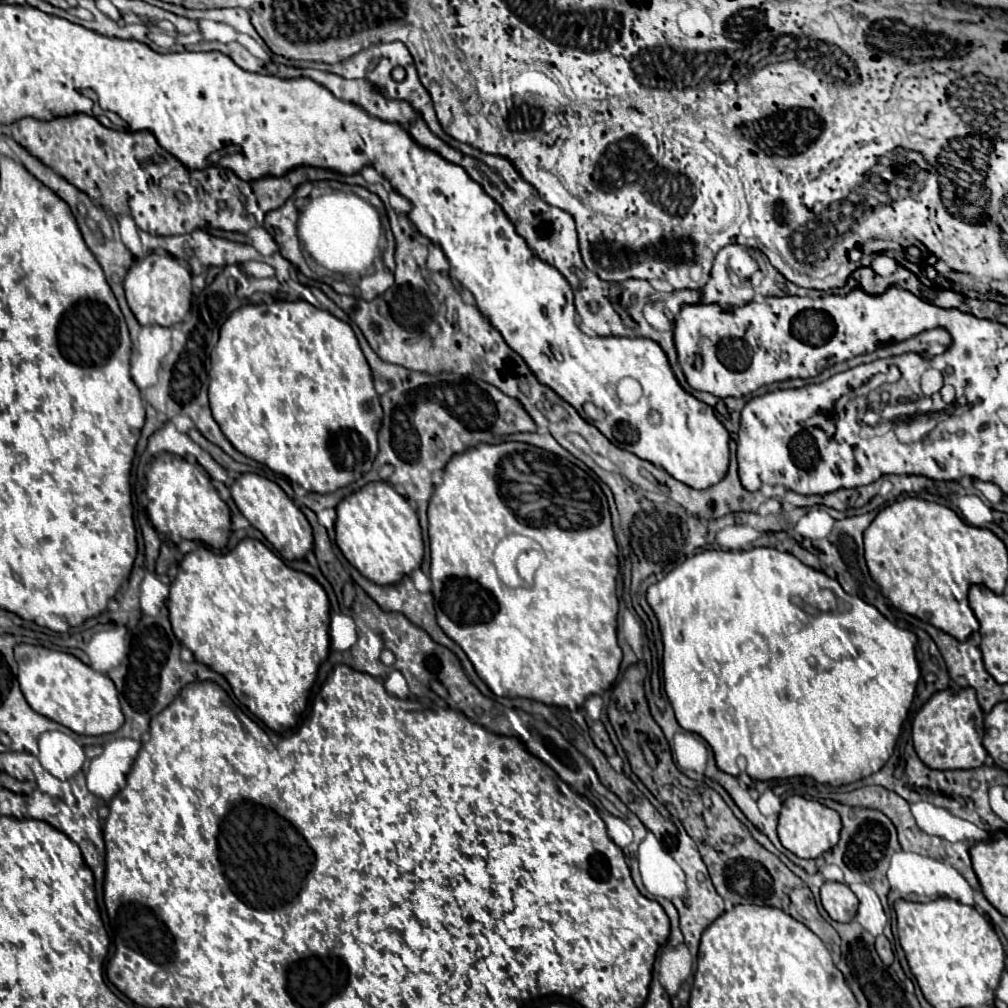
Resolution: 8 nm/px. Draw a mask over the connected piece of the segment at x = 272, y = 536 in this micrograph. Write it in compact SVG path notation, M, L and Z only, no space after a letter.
M246 472L246 474L238 474L234 478L230 492L232 492L232 498L234 498L238 510L244 514L244 518L264 534L264 538L274 546L274 550L284 560L304 558L306 552L314 548L312 526L308 524L302 510L286 496L286 492L276 482L272 482L264 476Z

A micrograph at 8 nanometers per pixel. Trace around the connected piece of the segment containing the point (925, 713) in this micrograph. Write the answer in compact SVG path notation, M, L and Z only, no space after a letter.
M946 688L936 692L916 714L912 722L912 740L918 758L934 770L978 768L986 760L982 746L984 712L970 688Z

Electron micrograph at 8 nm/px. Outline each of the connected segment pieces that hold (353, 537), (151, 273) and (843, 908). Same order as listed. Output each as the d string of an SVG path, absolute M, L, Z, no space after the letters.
M368 482L360 490L352 492L346 496L338 506L336 506L336 544L344 558L366 578L372 582L378 582L382 586L386 584L396 584L400 582L402 576L408 576L412 570L420 568L420 562L424 558L424 542L422 542L422 532L418 524L416 512L410 508L404 496L400 496L392 484L388 482Z
M152 252L140 262L132 264L132 268L124 278L124 290L126 290L126 300L130 304L130 310L134 312L136 320L142 326L148 326L148 324L172 326L182 322L182 318L190 310L192 274L190 274L190 268L178 262L174 256Z
M824 882L820 888L820 902L828 916L836 922L850 922L858 910L858 898L840 882Z

